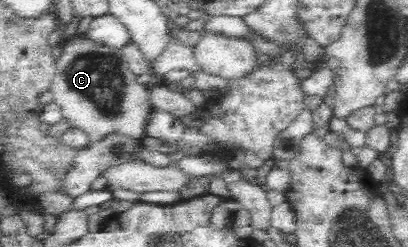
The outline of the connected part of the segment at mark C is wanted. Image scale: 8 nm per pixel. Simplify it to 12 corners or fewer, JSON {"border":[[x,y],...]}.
{"border":[[64,41],[49,89],[89,144],[146,136],[122,49]]}

